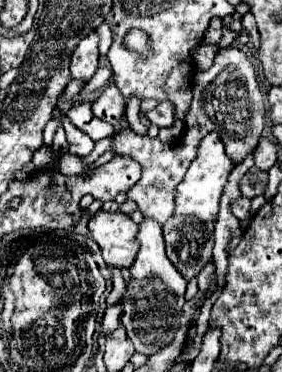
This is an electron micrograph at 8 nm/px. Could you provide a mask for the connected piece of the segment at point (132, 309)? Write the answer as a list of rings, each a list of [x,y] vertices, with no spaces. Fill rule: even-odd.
[[[145,219],[143,223],[139,223],[139,233],[137,233],[137,241],[139,241],[139,253],[133,261],[133,265],[129,267],[131,273],[131,281],[129,281],[129,289],[123,297],[123,307],[121,307],[121,325],[125,327],[129,339],[135,345],[135,351],[145,353],[145,355],[153,355],[157,353],[161,347],[169,345],[173,341],[173,335],[177,331],[177,323],[181,317],[181,307],[185,303],[183,295],[185,295],[185,287],[187,281],[183,279],[183,275],[171,265],[171,261],[165,255],[165,241],[163,241],[163,233],[161,233],[161,225],[153,219]],[[135,295],[155,295],[153,303],[145,303],[143,301],[133,301]]]

